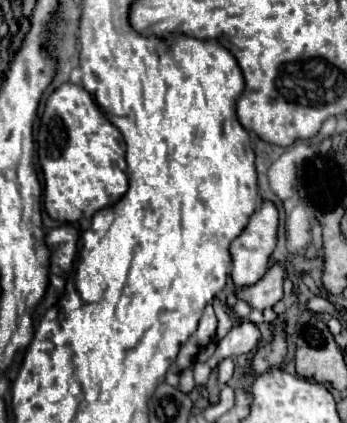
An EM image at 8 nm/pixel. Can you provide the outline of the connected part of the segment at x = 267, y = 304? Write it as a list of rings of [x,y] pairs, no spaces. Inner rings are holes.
[[[274,264],[256,284],[242,288],[238,298],[246,300],[256,310],[272,308],[278,300],[282,300],[282,280],[284,280],[284,266]]]

